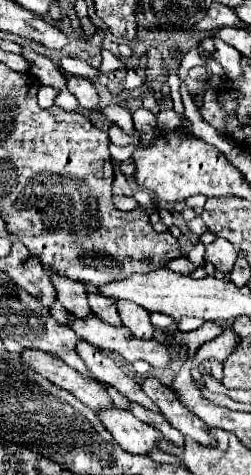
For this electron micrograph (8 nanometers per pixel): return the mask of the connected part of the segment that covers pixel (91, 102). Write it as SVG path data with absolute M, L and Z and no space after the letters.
M68 76L68 88L78 98L82 108L86 108L88 112L98 112L98 92L92 82L88 82L86 78Z

